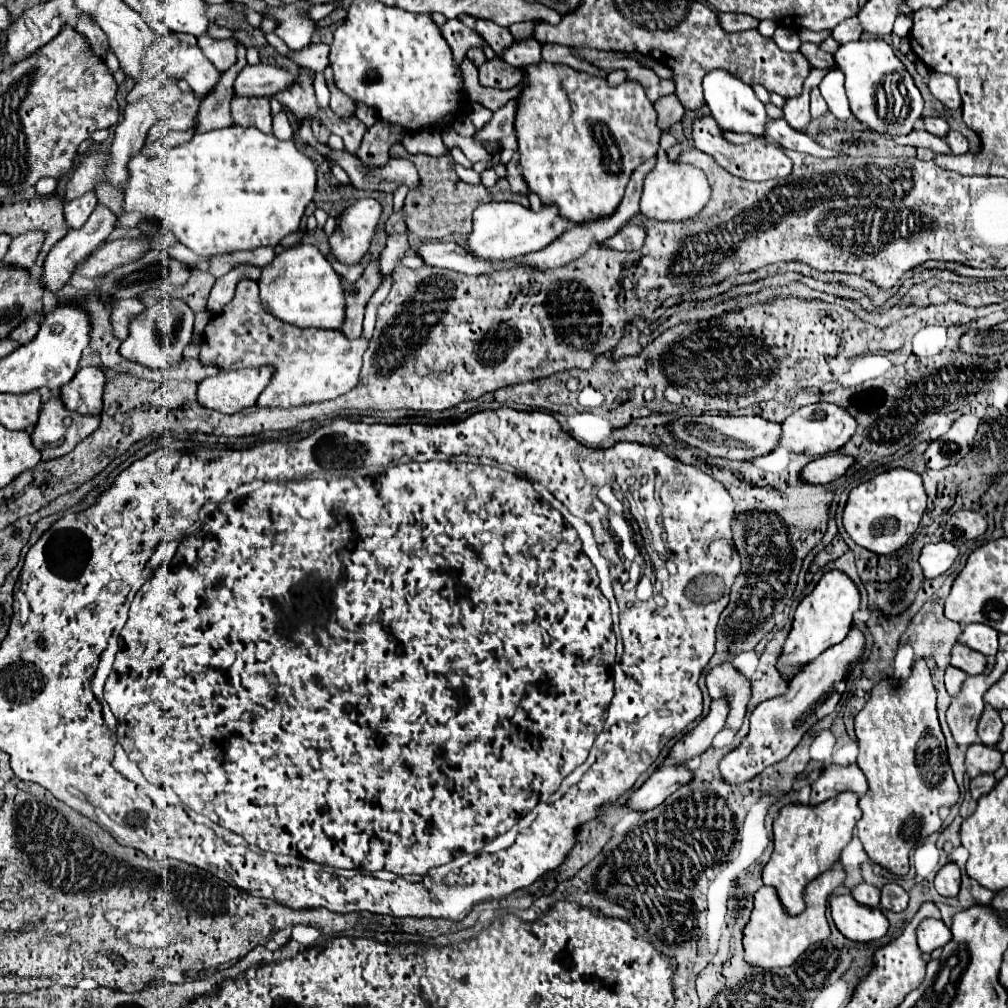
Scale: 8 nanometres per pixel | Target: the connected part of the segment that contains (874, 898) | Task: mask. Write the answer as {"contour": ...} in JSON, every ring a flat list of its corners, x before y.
{"contour":[[866,882,854,886,854,888,852,888,852,896,854,896,860,904,870,906,870,908,876,908,876,906,880,904,880,890,878,890,876,886,872,886,872,884,866,884]]}

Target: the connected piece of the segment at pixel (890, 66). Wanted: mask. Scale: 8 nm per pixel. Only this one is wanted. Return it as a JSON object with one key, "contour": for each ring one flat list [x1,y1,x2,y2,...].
{"contour":[[858,40,858,42,848,42,848,44,842,44,838,48,838,52,834,54,834,62,840,66,840,70,844,72,846,76,846,94,848,94,848,100,850,100,850,110,854,114,854,118,862,124,866,124,872,132,878,132,878,134,888,134,888,136,900,136,900,134,908,134,912,128,914,128,914,122,922,118,922,110,924,110,924,100,920,96,920,92,916,90,916,86,912,84,904,84,908,88,908,116,900,122,884,122,884,118,878,116,878,110,876,110,876,92,878,88,882,86,882,80,888,76,888,74,900,74,902,82,904,80,912,80,912,76,908,74,908,70,904,68,904,64,896,58,894,50,890,44,882,42,882,40]]}

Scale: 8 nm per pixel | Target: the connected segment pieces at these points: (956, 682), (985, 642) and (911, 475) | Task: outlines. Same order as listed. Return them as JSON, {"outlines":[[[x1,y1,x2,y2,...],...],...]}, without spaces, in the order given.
{"outlines":[[[948,666,946,670,946,690,950,696,956,696,962,688,962,682,966,680,966,674,962,674,960,670,954,670,954,666]],[[970,624,962,630,958,644,966,644,970,650,976,650,984,656,994,656,998,652,998,632,990,626]],[[894,468,852,488,848,504,844,508,842,522,848,536,858,546,874,554,886,556,900,550,912,538,924,516,924,510,926,510,926,492,920,474,906,468]]]}

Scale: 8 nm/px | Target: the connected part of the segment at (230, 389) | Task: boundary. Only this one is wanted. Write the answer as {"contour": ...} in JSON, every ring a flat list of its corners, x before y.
{"contour":[[260,366,258,370,232,370,230,374,216,374,208,376,204,382,198,384,198,404,206,406,210,410,222,412,222,414,236,414,244,408,250,408,256,404,258,394,268,386,272,370,266,366]]}

